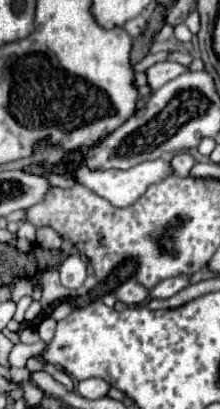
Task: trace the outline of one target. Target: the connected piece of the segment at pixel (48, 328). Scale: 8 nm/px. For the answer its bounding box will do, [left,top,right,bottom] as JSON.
[38,318,56,344]

